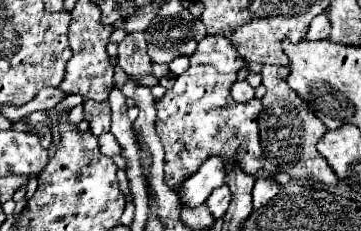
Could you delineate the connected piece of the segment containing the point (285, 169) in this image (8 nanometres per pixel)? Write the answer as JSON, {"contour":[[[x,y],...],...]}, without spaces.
{"contour":[[[265,63],[261,69],[263,85],[267,87],[263,101],[263,111],[259,115],[259,131],[261,131],[261,147],[265,159],[273,163],[281,173],[287,173],[293,179],[315,181],[319,185],[337,185],[339,179],[327,165],[327,161],[317,151],[317,141],[323,137],[327,127],[309,111],[307,103],[299,99],[285,83],[287,67]]]}

